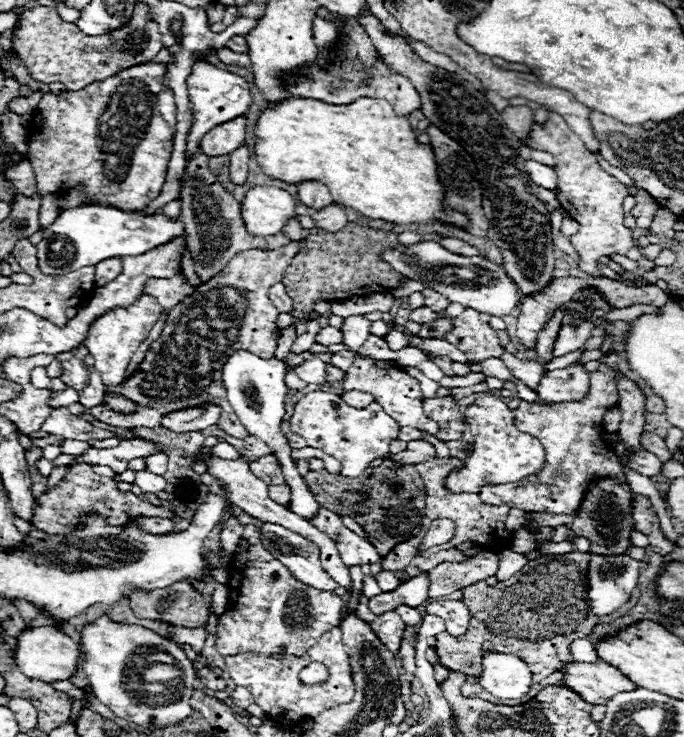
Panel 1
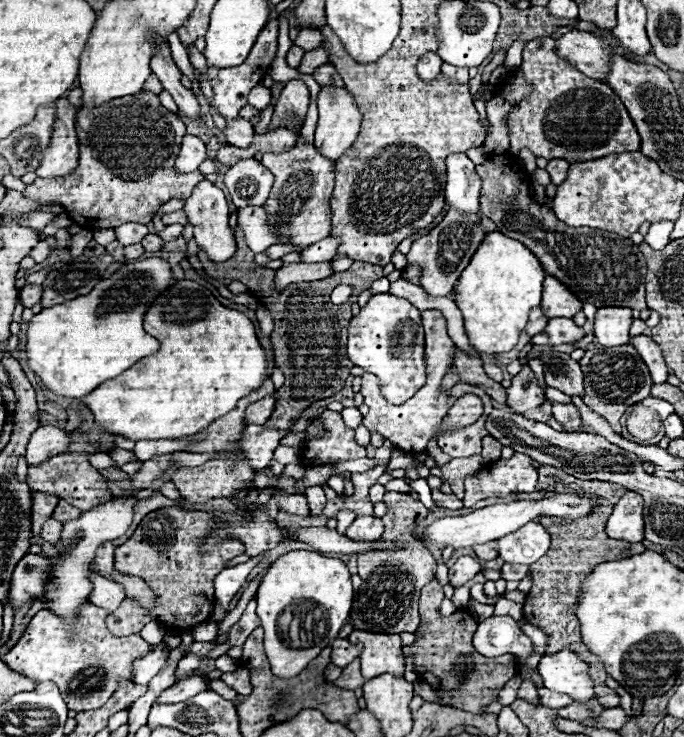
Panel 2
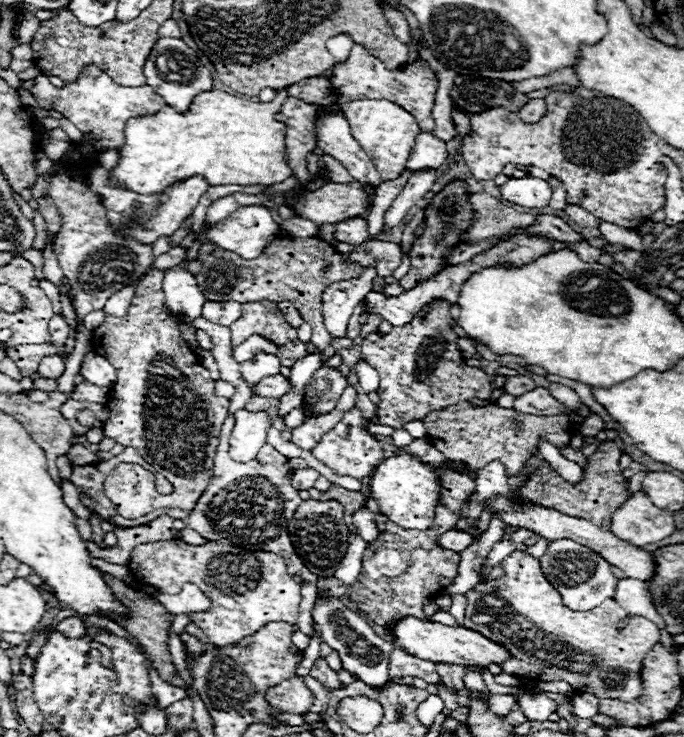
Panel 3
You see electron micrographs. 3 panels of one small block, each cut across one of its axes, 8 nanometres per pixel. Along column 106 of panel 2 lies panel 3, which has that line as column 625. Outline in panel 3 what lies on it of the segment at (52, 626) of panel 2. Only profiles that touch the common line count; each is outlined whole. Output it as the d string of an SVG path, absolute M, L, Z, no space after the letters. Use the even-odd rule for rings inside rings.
M512 552L504 558L504 574L498 580L478 582L474 590L466 592L466 600L470 606L466 606L466 620L464 626L470 630L476 630L484 634L488 640L498 642L504 646L512 658L508 662L502 662L500 668L506 674L540 680L540 682L552 682L552 680L564 680L578 692L590 692L598 698L618 698L618 700L632 700L638 698L642 692L640 682L640 668L642 660L648 654L648 650L660 642L660 630L654 622L642 618L642 616L630 616L628 626L620 632L616 630L616 622L626 618L626 610L618 606L614 598L606 598L596 610L590 612L572 612L562 606L560 594L556 594L554 586L548 584L540 570L538 558L526 554L526 552Z

